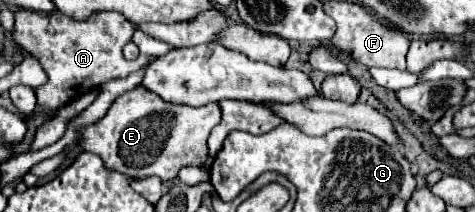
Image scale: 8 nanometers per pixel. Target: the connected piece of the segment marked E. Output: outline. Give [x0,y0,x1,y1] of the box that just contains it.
[78,86,220,182]

